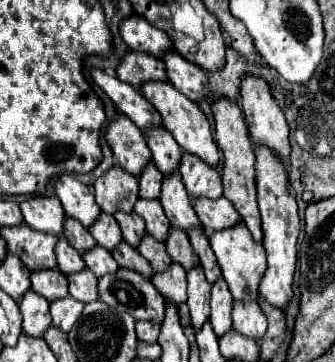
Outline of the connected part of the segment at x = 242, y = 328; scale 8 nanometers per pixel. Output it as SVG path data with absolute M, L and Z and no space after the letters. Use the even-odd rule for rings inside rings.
M257 302L253 304L233 304L233 328L239 334L261 340L267 332L267 318Z

